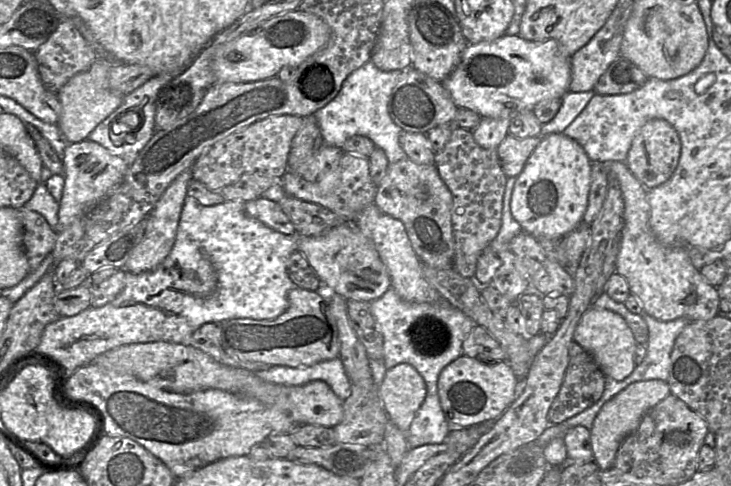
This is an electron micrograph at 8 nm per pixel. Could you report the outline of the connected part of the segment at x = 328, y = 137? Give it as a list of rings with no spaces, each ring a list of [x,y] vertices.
[[[370,60],[353,71],[343,82],[337,96],[314,113],[324,144],[341,148],[353,135],[366,136],[376,147],[384,150],[389,163],[406,157],[400,144],[402,129],[389,114],[389,100],[393,89],[403,78],[403,70],[383,71]]]

